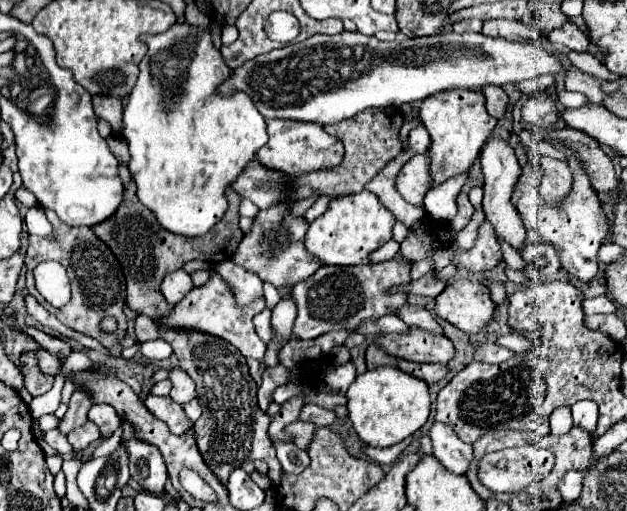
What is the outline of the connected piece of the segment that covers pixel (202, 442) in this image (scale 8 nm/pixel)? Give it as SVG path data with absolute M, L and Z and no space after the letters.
M160 328L160 337L172 345L180 367L196 383L196 399L202 405L202 417L194 423L198 451L204 463L212 469L218 481L226 487L228 475L248 461L266 461L270 467L270 479L278 479L282 473L280 461L268 437L270 417L258 407L256 383L248 373L246 359L242 353L220 337L202 333L202 331L174 331Z

